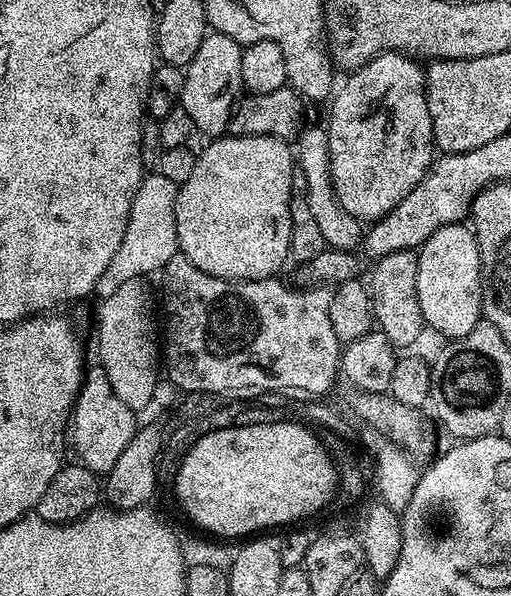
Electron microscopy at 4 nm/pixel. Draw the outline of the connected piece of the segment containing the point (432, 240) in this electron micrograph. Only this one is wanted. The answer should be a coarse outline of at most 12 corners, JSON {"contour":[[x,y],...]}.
{"contour":[[476,232],[420,244],[418,305],[445,340],[482,321]]}

